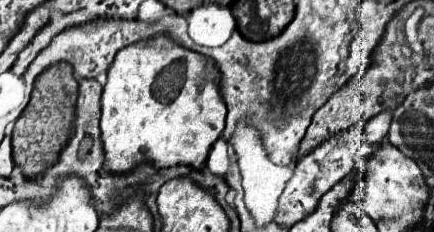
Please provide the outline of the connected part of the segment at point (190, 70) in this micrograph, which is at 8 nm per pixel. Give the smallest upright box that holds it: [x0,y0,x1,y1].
[101,33,227,173]

